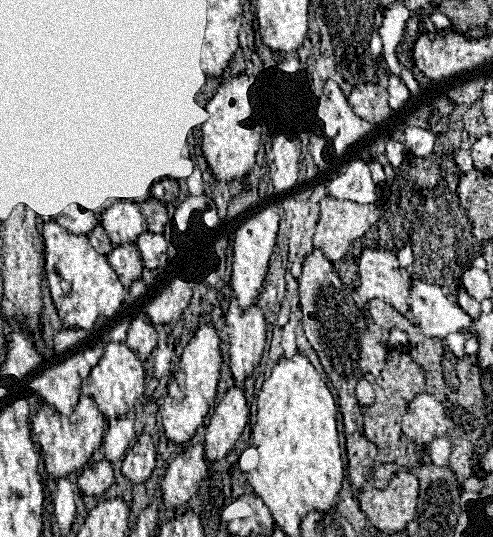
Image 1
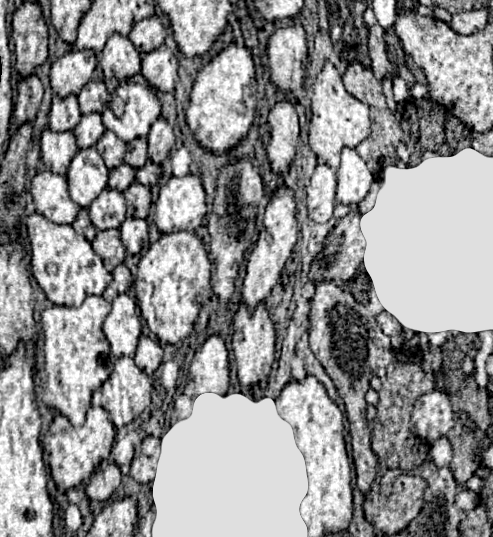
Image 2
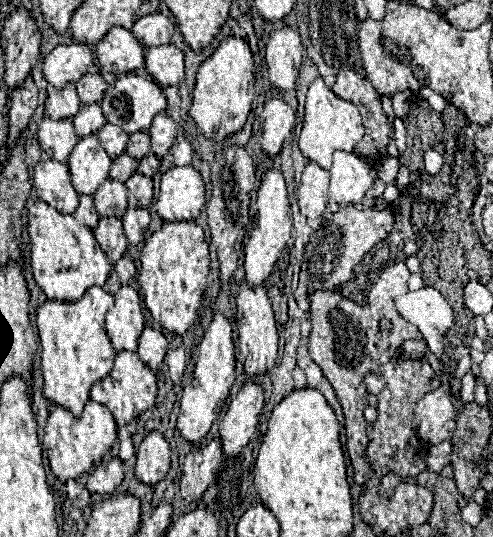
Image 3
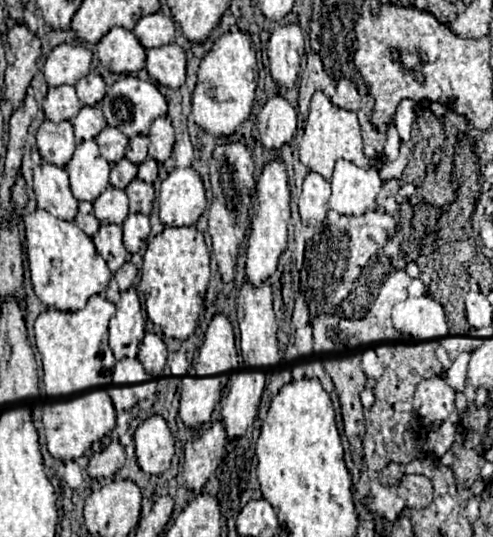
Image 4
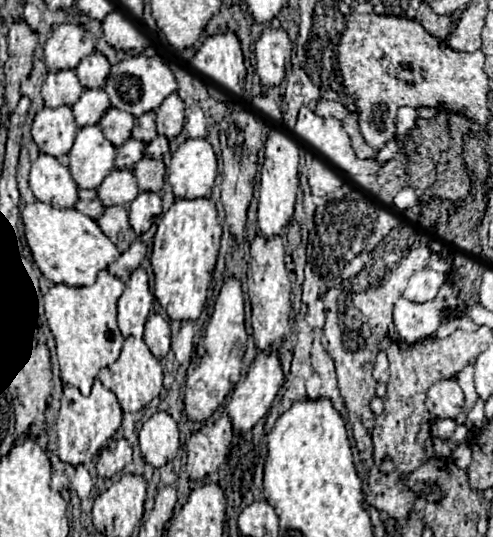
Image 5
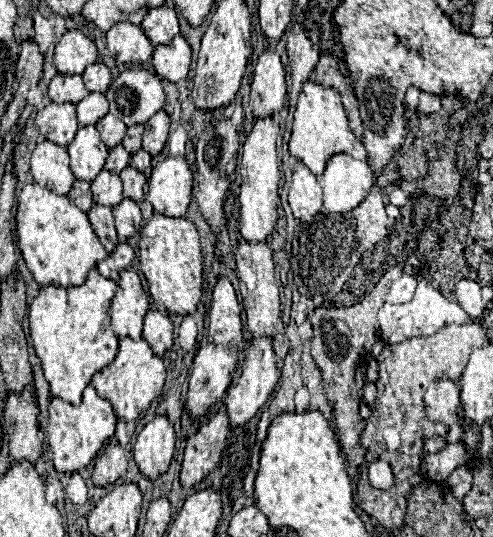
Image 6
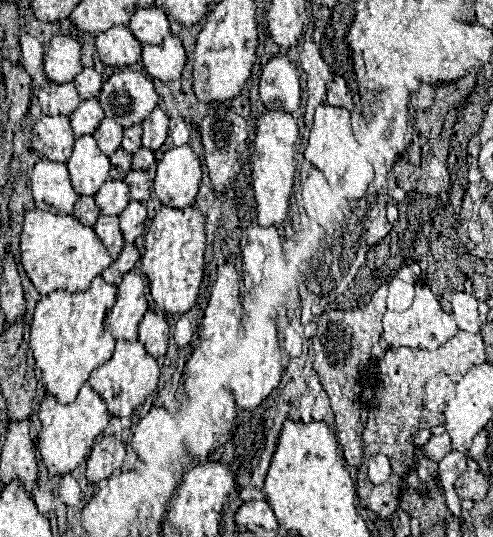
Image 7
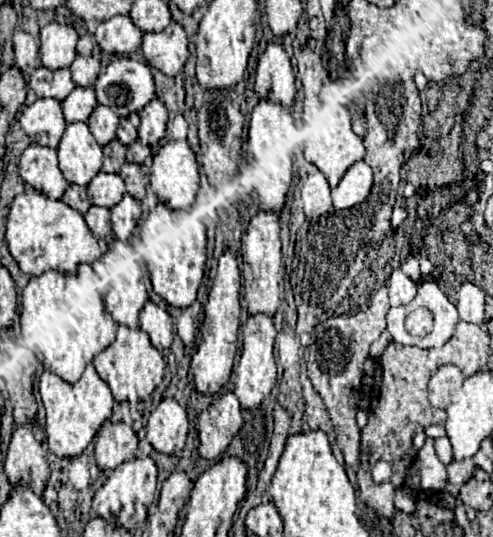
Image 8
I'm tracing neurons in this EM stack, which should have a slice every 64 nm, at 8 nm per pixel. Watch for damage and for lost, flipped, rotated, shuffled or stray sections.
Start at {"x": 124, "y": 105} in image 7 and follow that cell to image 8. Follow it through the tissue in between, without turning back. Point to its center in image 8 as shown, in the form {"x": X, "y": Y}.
{"x": 127, "y": 86}

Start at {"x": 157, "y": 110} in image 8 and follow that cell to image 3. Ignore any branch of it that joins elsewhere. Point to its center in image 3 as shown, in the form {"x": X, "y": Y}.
{"x": 164, "y": 131}

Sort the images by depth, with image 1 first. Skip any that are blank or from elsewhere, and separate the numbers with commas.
1, 2, 3, 4, 5, 6, 7, 8

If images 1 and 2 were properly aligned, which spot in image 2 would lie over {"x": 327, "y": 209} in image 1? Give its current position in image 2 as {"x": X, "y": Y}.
{"x": 343, "y": 227}

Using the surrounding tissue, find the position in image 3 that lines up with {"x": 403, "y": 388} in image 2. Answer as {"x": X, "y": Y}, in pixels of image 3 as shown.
{"x": 403, "y": 391}

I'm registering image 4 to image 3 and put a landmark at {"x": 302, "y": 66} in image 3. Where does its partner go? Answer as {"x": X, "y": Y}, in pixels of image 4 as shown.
{"x": 303, "y": 74}

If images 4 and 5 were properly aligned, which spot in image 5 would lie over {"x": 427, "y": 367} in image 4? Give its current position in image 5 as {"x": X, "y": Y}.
{"x": 436, "y": 370}

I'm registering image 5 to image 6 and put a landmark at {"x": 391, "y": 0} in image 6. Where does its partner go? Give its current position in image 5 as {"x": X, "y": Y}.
{"x": 385, "y": 27}

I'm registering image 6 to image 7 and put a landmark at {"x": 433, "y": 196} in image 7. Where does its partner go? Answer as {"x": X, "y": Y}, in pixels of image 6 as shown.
{"x": 443, "y": 196}

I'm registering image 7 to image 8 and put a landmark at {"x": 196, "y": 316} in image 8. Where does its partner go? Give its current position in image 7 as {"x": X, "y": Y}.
{"x": 194, "y": 317}

